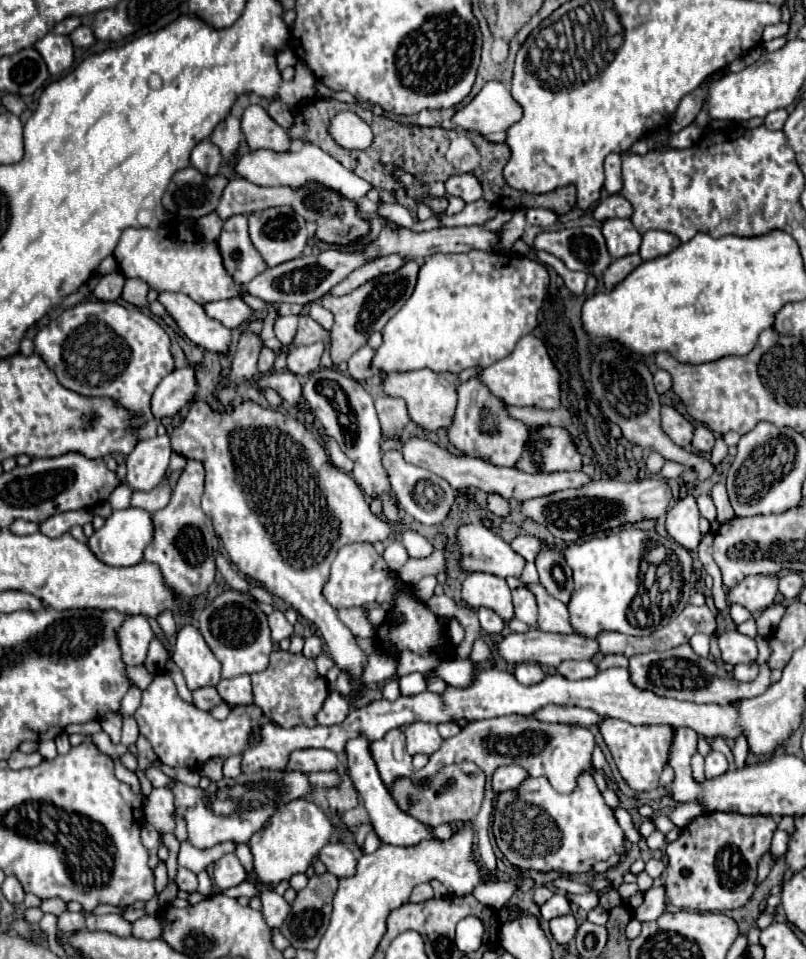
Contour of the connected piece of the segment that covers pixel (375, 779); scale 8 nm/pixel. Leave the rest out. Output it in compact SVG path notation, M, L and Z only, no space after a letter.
M359 734L359 738L353 738L353 740L347 742L345 756L347 756L347 768L349 768L349 774L351 774L353 786L355 786L355 790L361 796L361 802L363 802L367 814L369 814L369 820L373 824L373 830L375 830L377 838L383 844L393 844L393 846L415 846L415 844L419 844L425 838L435 838L425 828L425 824L421 824L419 820L415 820L409 814L405 814L403 810L399 810L395 798L391 798L389 788L379 778L379 772L377 772L375 760L371 758L371 748L369 746L371 746L369 738L365 738L363 734Z

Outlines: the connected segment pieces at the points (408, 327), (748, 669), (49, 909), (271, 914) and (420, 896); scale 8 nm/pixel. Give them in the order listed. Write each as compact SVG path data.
M471 250L467 254L431 254L423 258L417 286L411 298L381 330L383 342L371 360L373 368L385 374L429 368L433 372L459 374L465 368L487 368L513 352L521 336L535 330L535 314L539 312L549 288L549 274L543 264L519 254L497 254Z
M753 662L753 664L737 664L737 666L733 668L733 676L735 676L735 680L739 680L739 682L751 682L751 680L757 678L757 674L759 674L757 662Z
M52 898L43 900L41 902L40 908L44 913L52 913L56 916L59 916L61 913L66 911L67 903L65 903L60 898Z
M261 890L259 892L259 900L263 904L263 916L265 916L265 922L271 926L271 928L279 928L283 924L283 920L287 918L289 910L291 910L291 904L279 896L275 890Z
M419 884L413 888L413 894L409 898L409 902L425 902L433 898L433 888L429 884Z

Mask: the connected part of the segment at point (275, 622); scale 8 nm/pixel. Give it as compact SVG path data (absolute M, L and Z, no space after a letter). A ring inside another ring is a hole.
M275 610L273 614L269 614L269 628L271 628L271 636L275 642L281 642L283 638L293 636L293 624L287 622L287 618L281 610Z

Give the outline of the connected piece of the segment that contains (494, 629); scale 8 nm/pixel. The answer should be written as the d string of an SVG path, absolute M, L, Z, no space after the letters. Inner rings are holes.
M479 608L477 614L479 614L479 622L481 622L485 632L499 634L503 630L503 620L499 618L499 614L495 614L495 610L491 610L491 608Z

